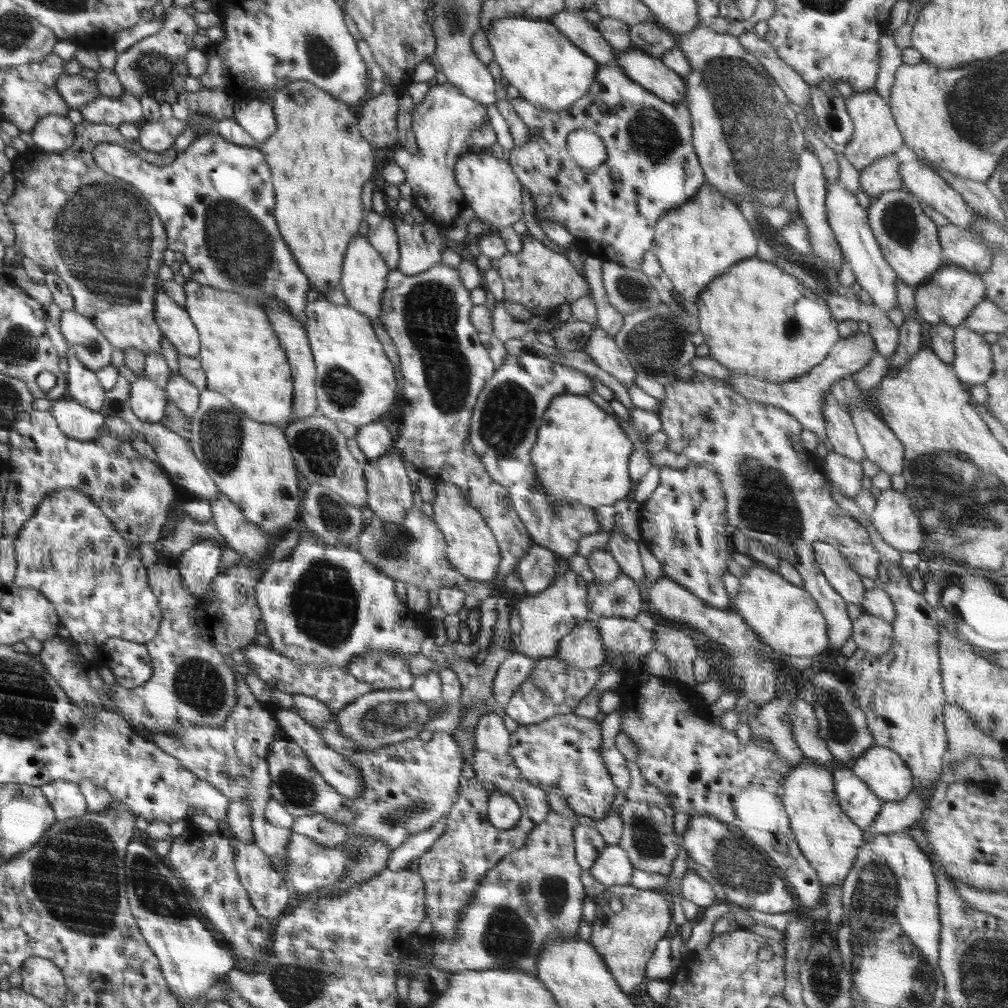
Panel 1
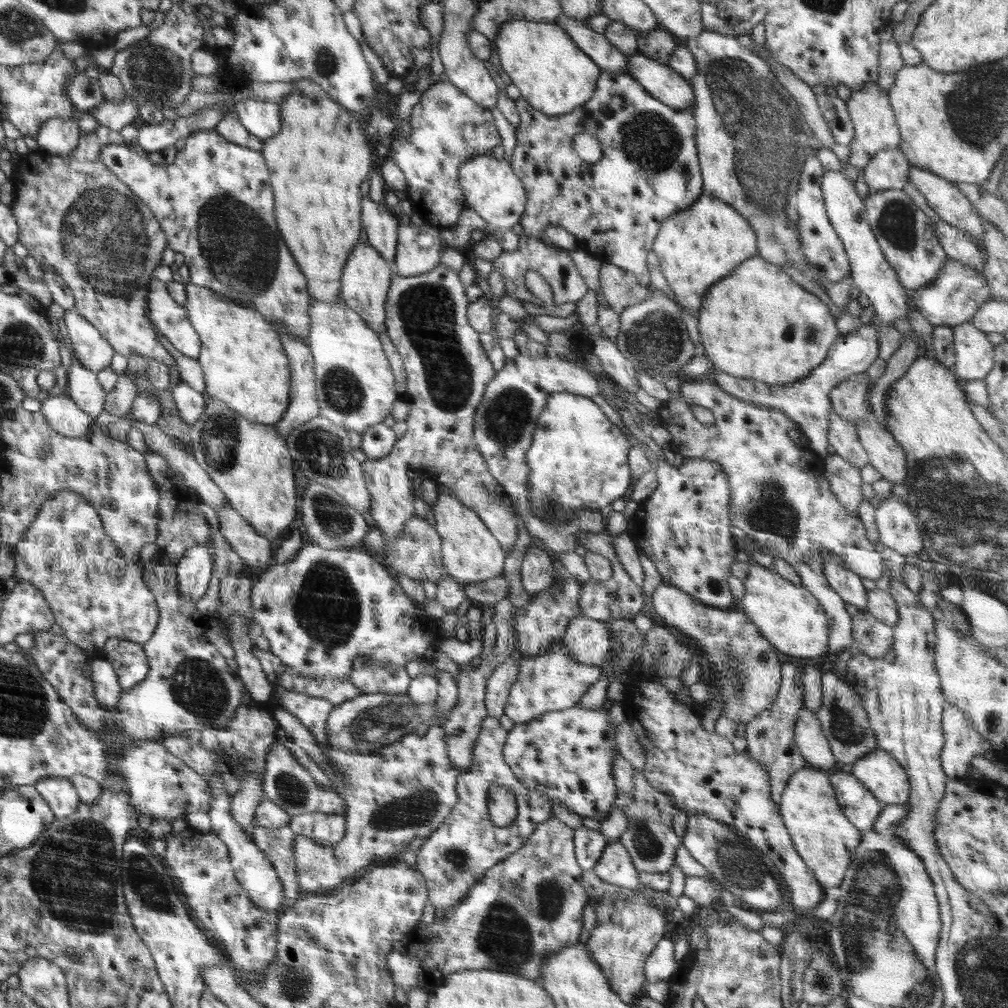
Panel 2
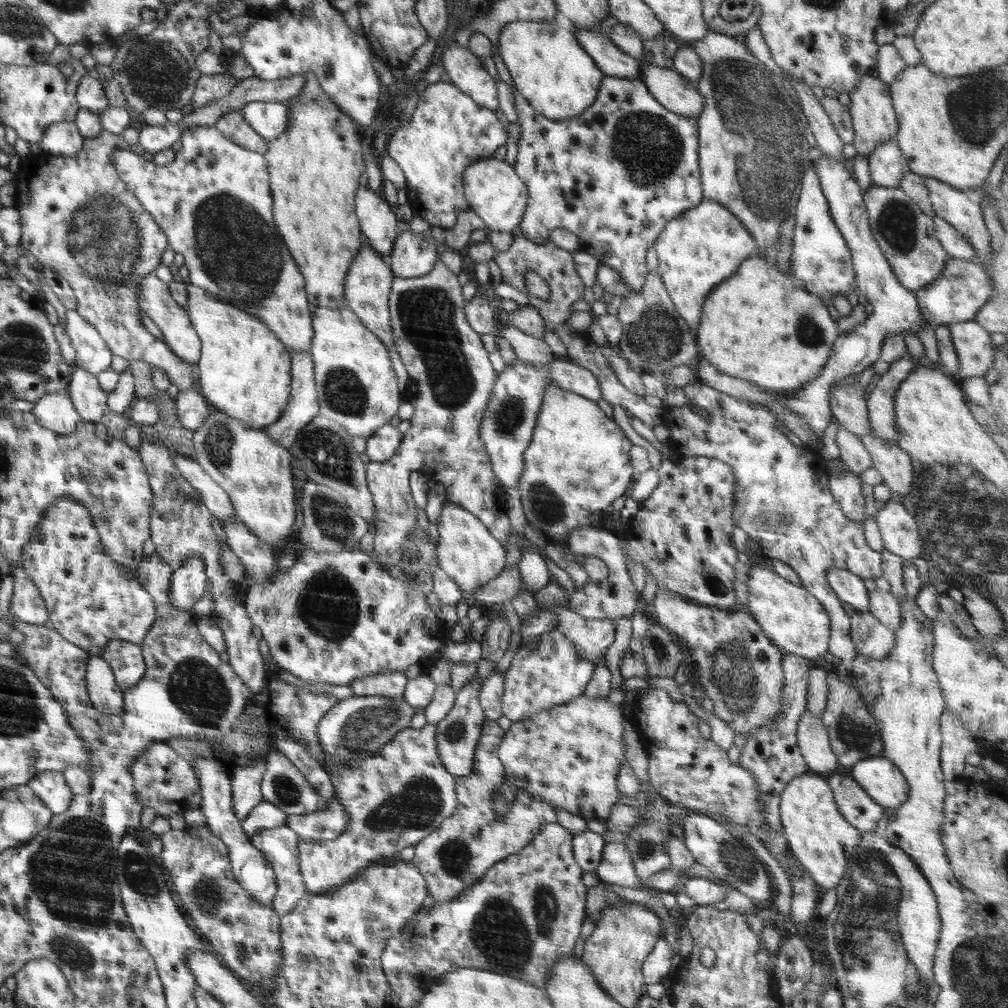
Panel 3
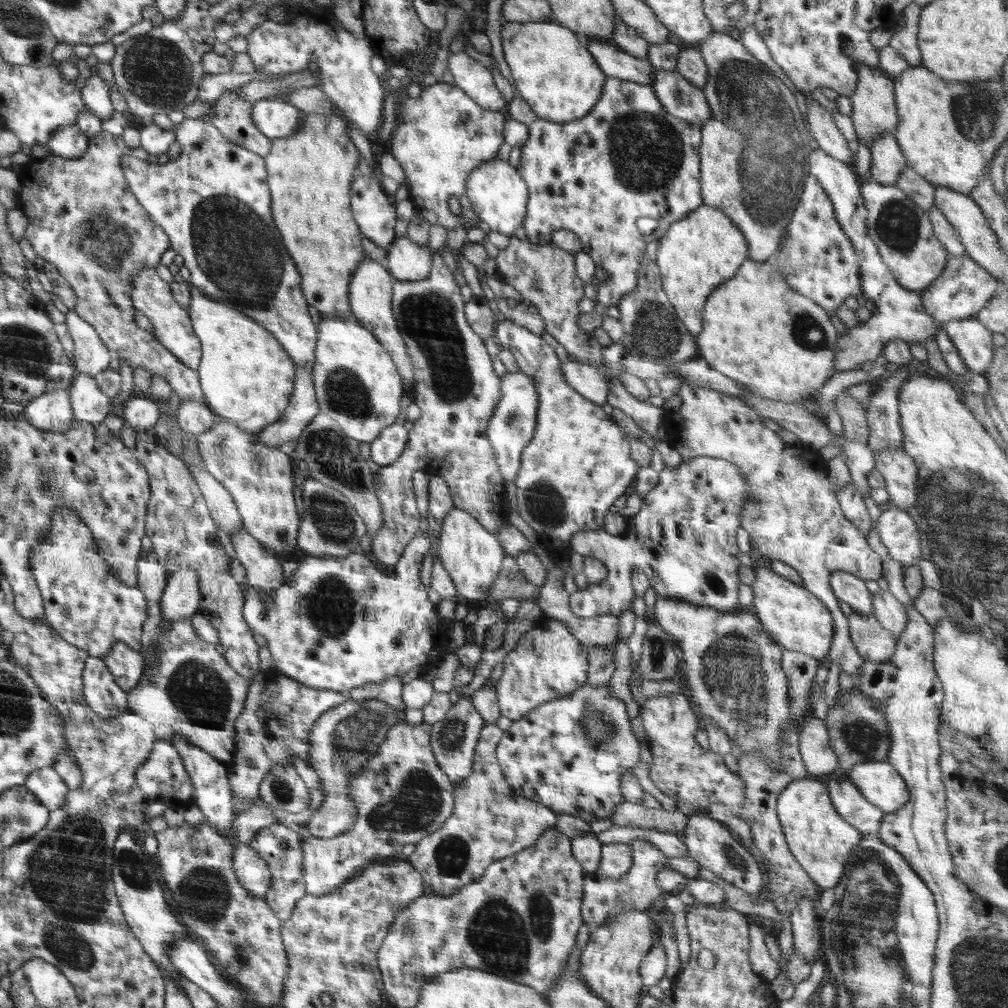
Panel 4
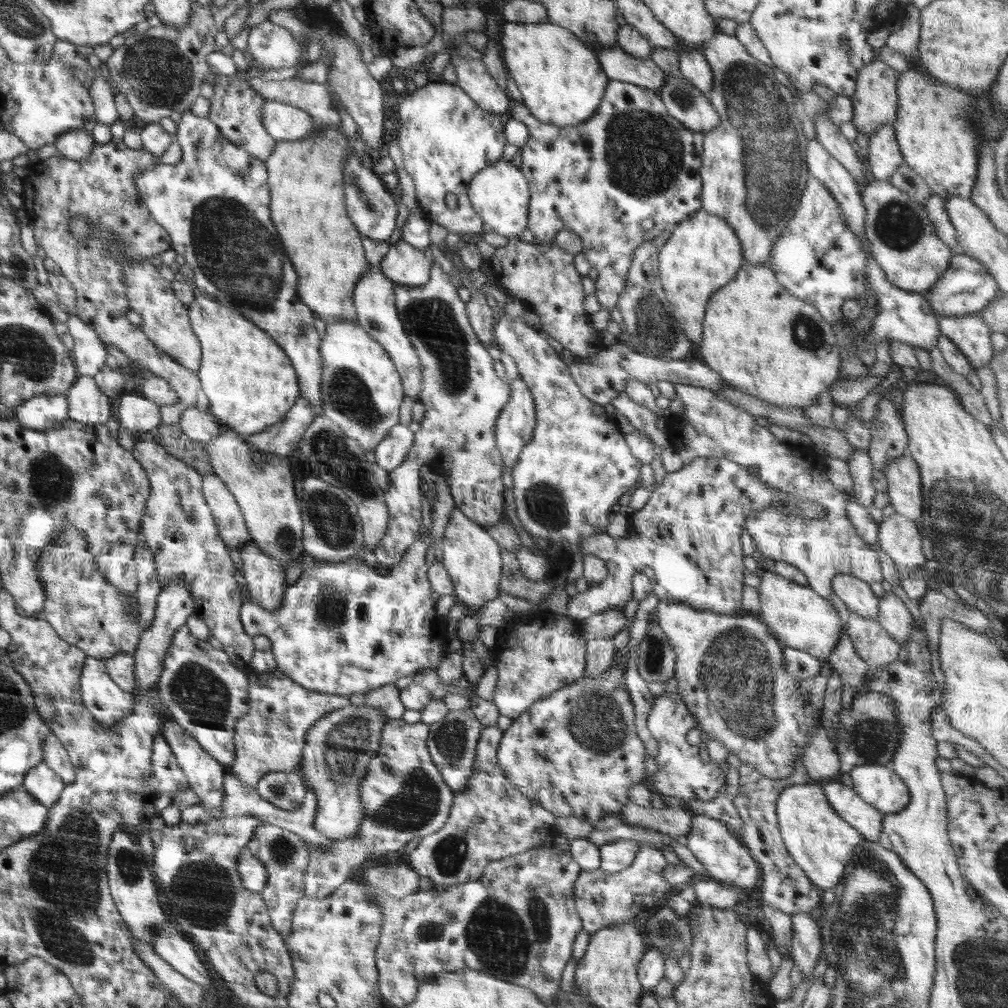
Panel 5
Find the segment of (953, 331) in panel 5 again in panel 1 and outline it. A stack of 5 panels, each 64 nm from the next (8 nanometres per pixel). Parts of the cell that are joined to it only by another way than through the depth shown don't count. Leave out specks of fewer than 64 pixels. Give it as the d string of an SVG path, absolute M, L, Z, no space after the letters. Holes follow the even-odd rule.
M961 324L955 327L955 360L951 364L956 377L966 386L985 385L993 374L990 344L982 334Z

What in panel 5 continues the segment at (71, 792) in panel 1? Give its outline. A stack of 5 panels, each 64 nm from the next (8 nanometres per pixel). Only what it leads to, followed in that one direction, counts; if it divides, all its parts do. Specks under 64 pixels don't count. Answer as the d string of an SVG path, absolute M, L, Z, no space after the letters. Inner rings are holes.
M42 762L28 772L21 786L50 809L61 798L65 781Z

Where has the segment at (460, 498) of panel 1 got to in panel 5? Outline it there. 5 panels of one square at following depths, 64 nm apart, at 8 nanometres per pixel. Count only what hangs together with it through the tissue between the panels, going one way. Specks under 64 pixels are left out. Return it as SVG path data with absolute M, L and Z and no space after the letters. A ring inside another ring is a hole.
M458 509L450 513L449 523L438 545L442 548L442 564L453 582L453 594L467 610L462 618L467 615L477 617L480 609L500 594L498 581L503 565L500 546L483 525L474 523Z

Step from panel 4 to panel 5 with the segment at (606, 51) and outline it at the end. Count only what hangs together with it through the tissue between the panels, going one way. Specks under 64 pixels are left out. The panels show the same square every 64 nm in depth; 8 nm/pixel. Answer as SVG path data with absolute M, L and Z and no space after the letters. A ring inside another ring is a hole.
M618 46L602 47L594 51L609 79L621 80L660 92L662 83L668 77L668 73L660 70L652 59L632 56Z

